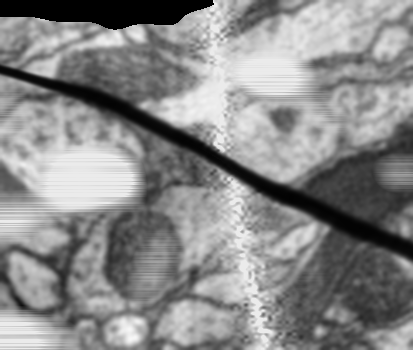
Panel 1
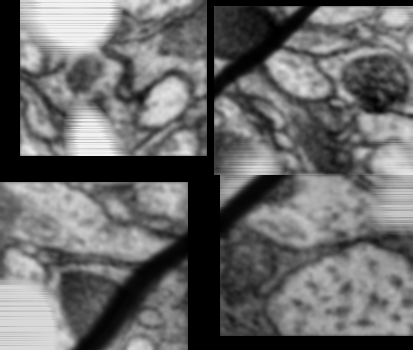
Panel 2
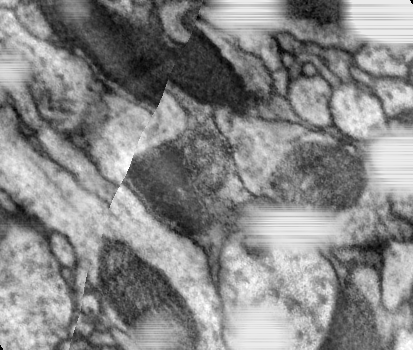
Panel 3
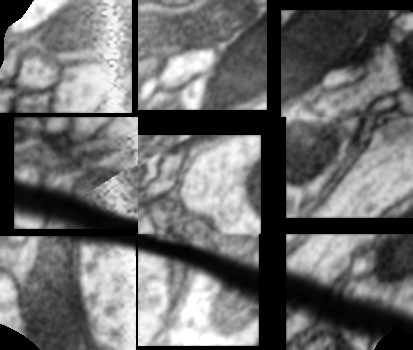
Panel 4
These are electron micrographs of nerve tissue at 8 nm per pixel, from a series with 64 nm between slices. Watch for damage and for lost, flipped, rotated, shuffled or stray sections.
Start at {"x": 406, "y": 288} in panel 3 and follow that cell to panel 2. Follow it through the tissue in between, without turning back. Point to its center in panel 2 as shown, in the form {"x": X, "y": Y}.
{"x": 170, "y": 98}

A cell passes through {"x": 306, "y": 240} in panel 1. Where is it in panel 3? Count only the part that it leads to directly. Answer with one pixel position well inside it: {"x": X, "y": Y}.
{"x": 261, "y": 42}

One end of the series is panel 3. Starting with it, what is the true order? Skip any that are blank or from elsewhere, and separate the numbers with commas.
3, 1, 4, 2

